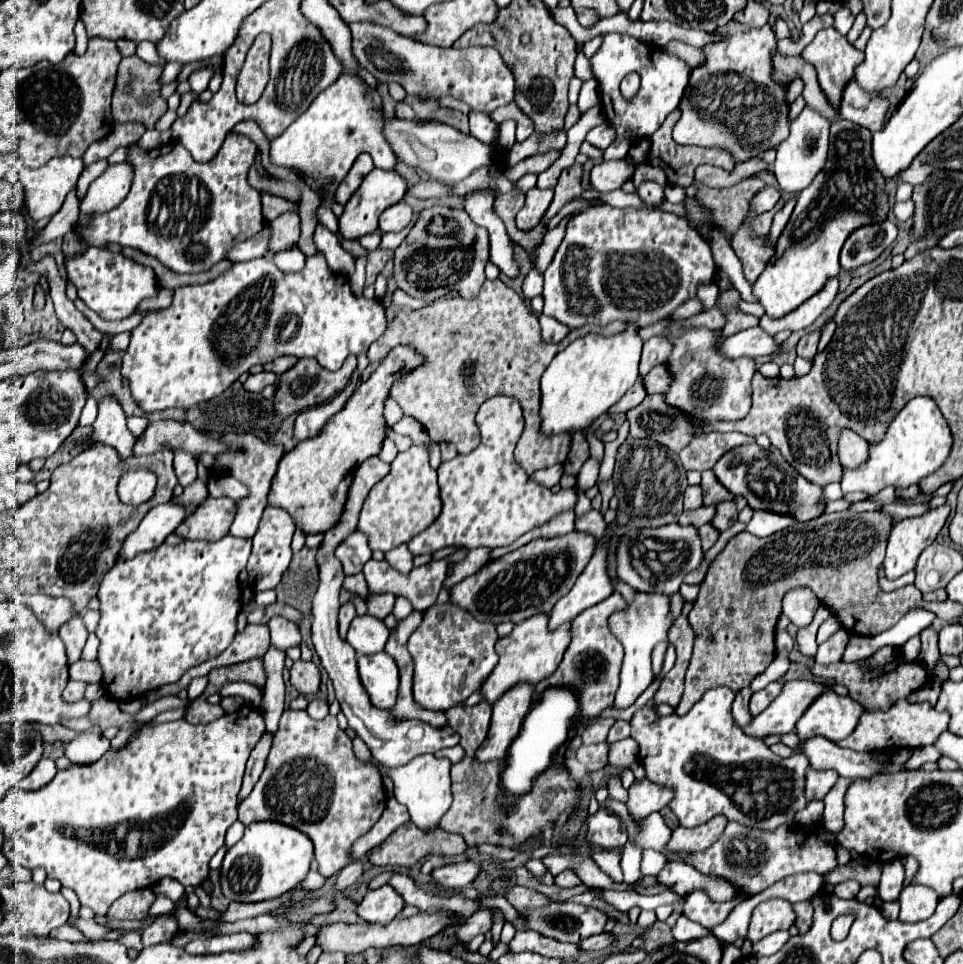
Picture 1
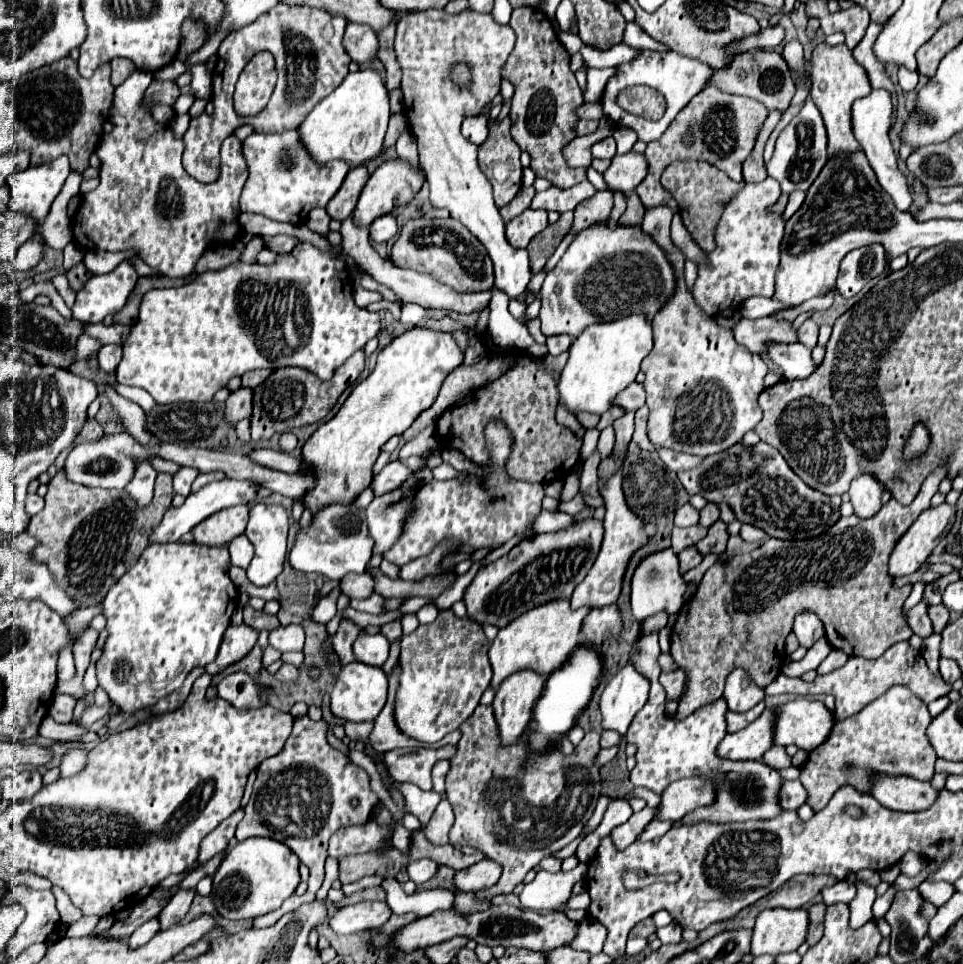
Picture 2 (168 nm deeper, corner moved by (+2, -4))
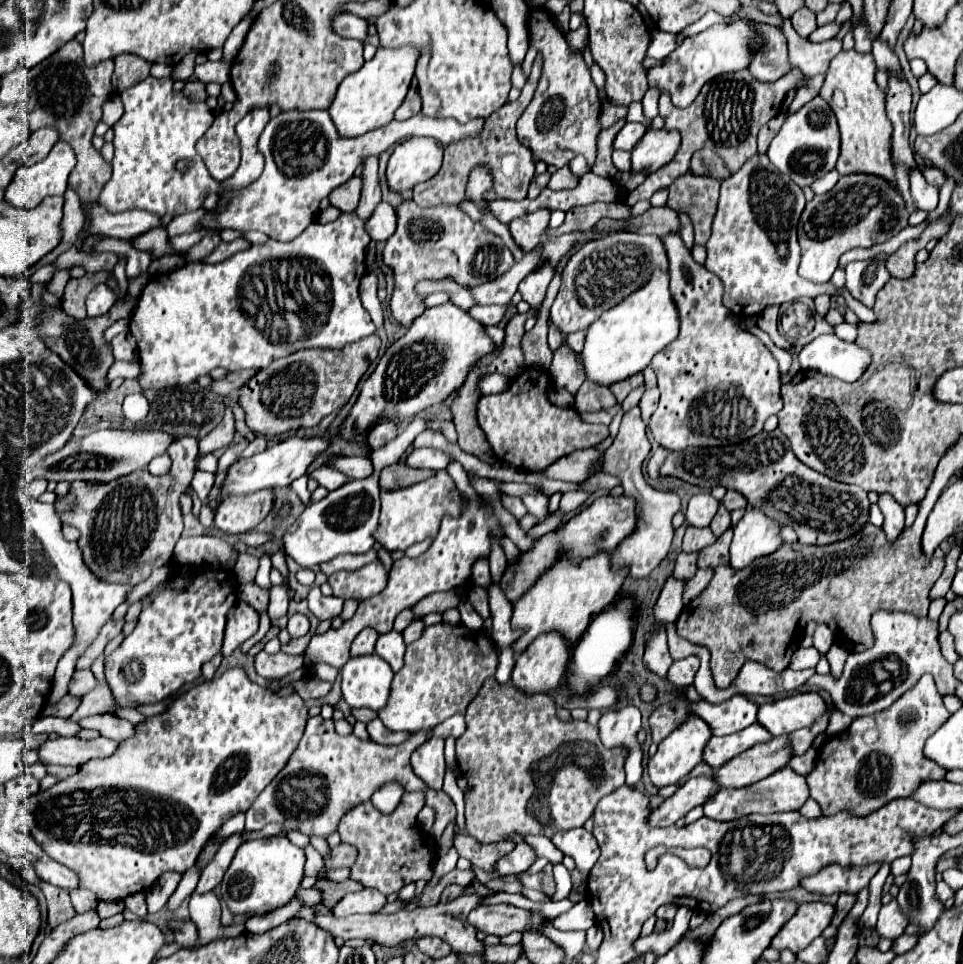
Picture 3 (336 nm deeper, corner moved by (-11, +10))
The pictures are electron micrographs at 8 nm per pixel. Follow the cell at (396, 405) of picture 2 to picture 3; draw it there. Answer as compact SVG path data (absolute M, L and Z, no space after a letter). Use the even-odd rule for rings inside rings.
M452 302L426 308L424 314L414 320L410 330L380 358L342 426L342 436L354 440L356 434L356 442L364 442L366 430L384 414L386 418L414 418L428 406L444 402L464 384L470 368L484 356L492 354L494 348L496 346L484 326L466 310Z

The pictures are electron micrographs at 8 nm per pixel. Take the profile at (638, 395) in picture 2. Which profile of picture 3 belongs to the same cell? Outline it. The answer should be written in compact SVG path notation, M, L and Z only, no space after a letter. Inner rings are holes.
M634 374L632 378L626 378L626 380L622 380L622 382L614 382L614 384L610 384L608 388L610 388L612 394L616 396L616 400L622 404L624 398L626 398L636 386L640 386L640 382L644 382L644 376L642 376L642 374Z

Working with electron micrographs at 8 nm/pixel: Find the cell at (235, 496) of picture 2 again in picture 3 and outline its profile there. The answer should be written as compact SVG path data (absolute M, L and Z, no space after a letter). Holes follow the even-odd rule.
M308 434L304 438L286 438L282 442L276 442L268 446L266 452L254 454L252 458L238 460L236 464L230 466L230 472L224 480L222 488L222 498L226 494L252 494L262 488L280 488L280 486L290 486L296 478L304 476L308 472L308 466L314 462L316 456L326 452L330 446L330 438L324 434Z

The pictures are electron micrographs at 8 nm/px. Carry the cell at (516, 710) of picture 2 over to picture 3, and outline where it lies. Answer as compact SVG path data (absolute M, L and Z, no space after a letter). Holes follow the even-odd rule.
M552 632L540 634L540 638L536 638L536 642L532 642L532 646L528 646L528 650L524 650L524 654L518 656L514 672L512 672L512 684L528 694L552 690L552 686L560 686L560 682L566 674L568 662L570 662L570 644L564 642L564 636L552 634Z

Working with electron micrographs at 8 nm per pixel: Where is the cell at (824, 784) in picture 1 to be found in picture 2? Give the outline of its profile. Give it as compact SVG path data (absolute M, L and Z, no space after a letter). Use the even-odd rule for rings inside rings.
M799 780L783 782L783 792L779 796L781 796L783 810L799 810L799 806L807 802L807 790Z

